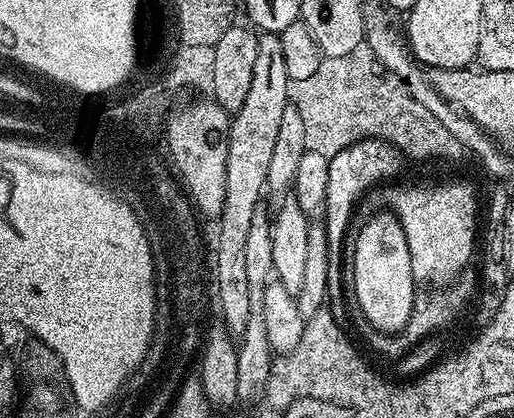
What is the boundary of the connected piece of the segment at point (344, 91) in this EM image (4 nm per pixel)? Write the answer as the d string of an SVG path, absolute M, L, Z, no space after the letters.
M366 41L358 44L353 51L349 51L346 55L323 57L312 75L306 79L291 81L287 88L287 97L290 104L301 115L307 150L325 155L329 159L338 151L344 150L345 147L349 147L355 142L365 139L379 139L394 146L410 160L413 158L419 161L423 159L461 161L473 159L477 153L475 153L475 149L471 149L471 145L484 141L487 137L486 133L476 123L477 117L473 113L468 113L465 115L467 135L465 135L465 139L460 141L457 137L459 135L446 126L438 115L414 99L403 81L379 68L372 48Z

